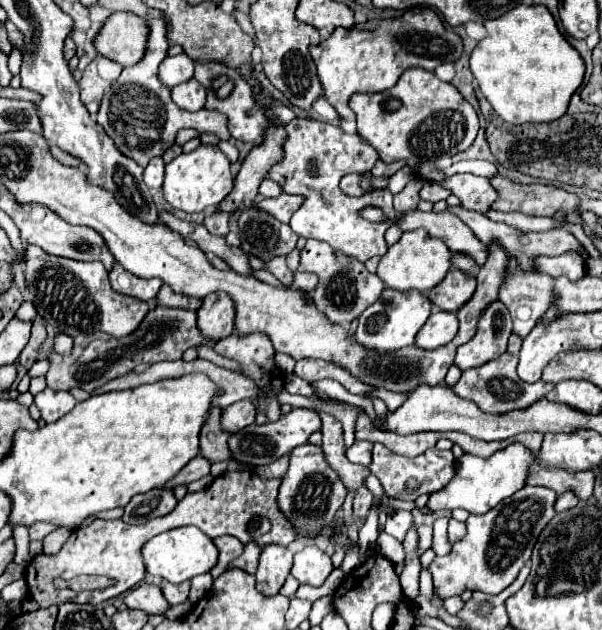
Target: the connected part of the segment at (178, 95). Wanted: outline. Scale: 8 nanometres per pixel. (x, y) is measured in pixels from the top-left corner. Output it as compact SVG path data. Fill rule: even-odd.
M195 79L173 87L171 95L175 105L185 111L199 111L205 105L205 87L199 85Z

